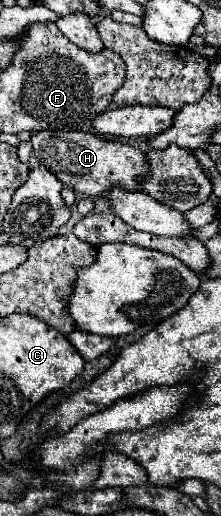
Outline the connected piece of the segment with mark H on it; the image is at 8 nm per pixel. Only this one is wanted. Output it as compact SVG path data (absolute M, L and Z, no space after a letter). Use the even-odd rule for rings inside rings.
M41 130L31 134L33 154L39 162L61 180L63 186L75 190L85 196L105 196L105 192L113 186L125 186L129 190L141 190L137 184L137 176L145 176L145 154L139 148L129 144L121 144L119 140L105 140L93 132L79 130Z

